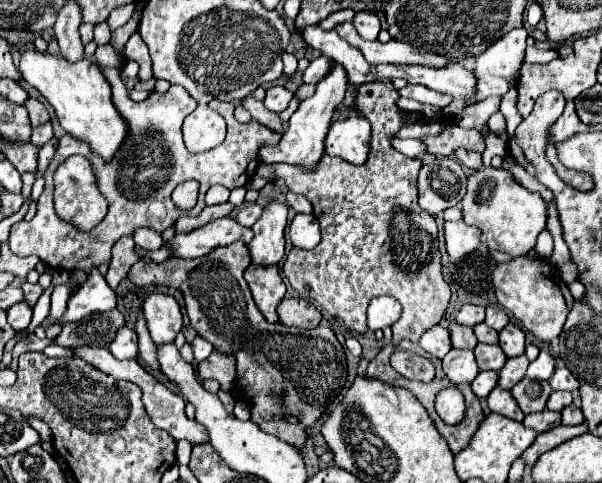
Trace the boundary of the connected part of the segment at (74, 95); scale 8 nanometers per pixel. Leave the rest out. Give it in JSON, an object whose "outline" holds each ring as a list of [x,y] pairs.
{"outline":[[[26,51],[20,59],[20,73],[54,107],[56,117],[68,135],[86,143],[104,161],[114,159],[114,153],[120,151],[124,139],[128,137],[128,123],[120,111],[116,111],[110,83],[104,79],[100,67],[94,61],[82,59],[78,63],[68,63],[66,59],[54,57],[50,53]]]}

